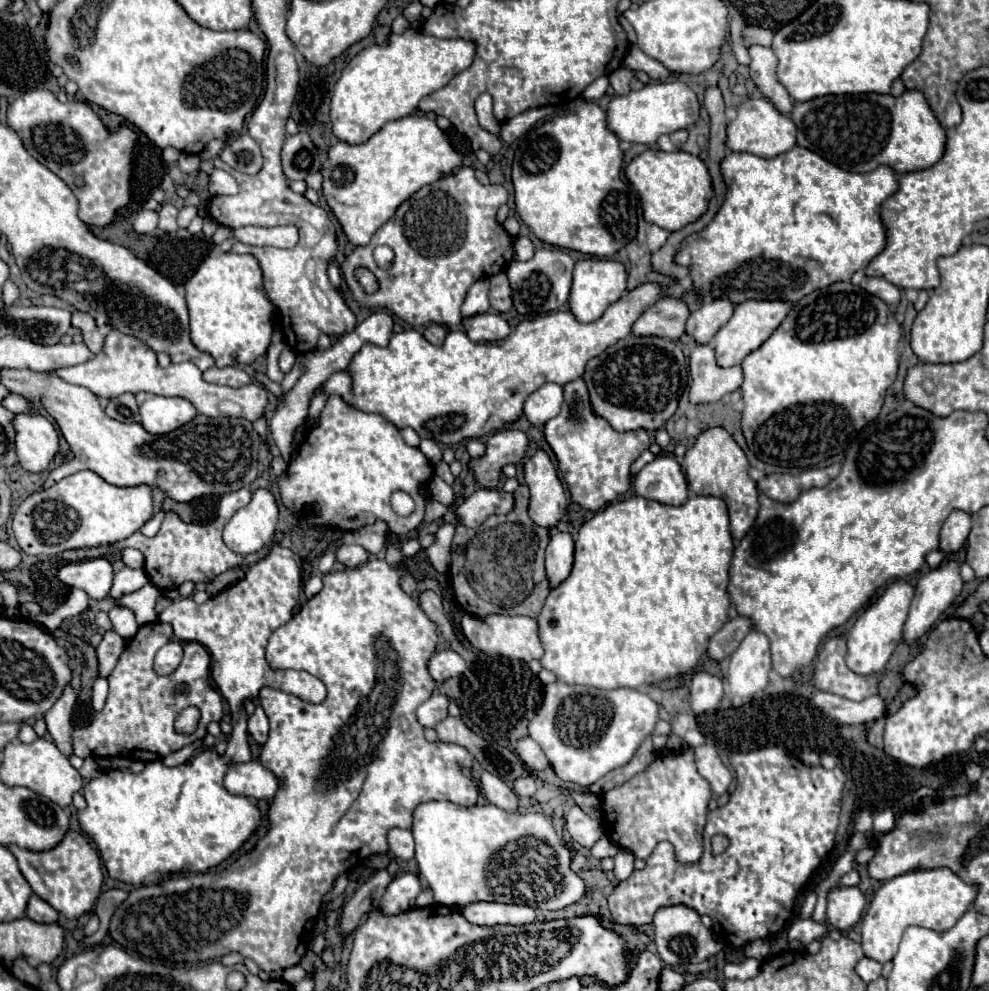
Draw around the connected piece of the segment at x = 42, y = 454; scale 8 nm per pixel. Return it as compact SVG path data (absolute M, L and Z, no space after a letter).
M13 414L15 452L19 464L29 472L43 472L59 450L59 436L53 424L41 414Z

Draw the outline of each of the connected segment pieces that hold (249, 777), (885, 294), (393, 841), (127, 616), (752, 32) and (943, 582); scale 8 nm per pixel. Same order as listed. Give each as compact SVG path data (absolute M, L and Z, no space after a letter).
M259 762L229 766L225 788L231 794L241 794L255 800L273 800L279 790L279 778Z
M865 276L861 280L861 288L865 288L867 292L879 296L881 300L885 300L887 304L897 304L899 302L899 288L889 284L887 280L883 278L871 278L871 276Z
M393 828L387 836L389 840L389 850L401 858L401 860L411 860L415 856L415 840L413 840L413 834L409 830L399 830L399 828Z
M115 606L109 610L109 618L113 622L113 628L119 636L123 636L125 640L133 638L139 624L135 620L135 612L131 608L125 608L125 606Z
M747 26L747 28L743 30L743 40L745 40L745 46L749 46L749 44L771 46L773 32L771 32L771 30L765 30L765 28L753 28L753 26Z
M945 560L939 568L923 574L917 582L917 588L915 588L915 598L911 602L909 618L903 628L903 638L907 642L913 642L919 636L923 636L925 632L929 632L931 626L941 618L945 608L951 606L951 602L961 594L961 588L963 588L963 580L959 576L959 562L957 560Z

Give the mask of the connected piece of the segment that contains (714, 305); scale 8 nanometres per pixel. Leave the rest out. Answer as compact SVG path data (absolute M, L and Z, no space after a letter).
M715 298L711 302L703 302L699 310L691 312L687 320L687 334L691 334L697 342L709 344L715 332L733 316L737 304L727 298Z

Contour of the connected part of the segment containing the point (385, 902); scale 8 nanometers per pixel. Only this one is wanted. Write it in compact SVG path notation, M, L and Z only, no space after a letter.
M405 872L401 876L395 876L385 892L385 896L381 898L379 910L381 914L397 914L397 912L405 912L413 908L413 900L425 890L425 886L421 884L419 874L415 872Z

